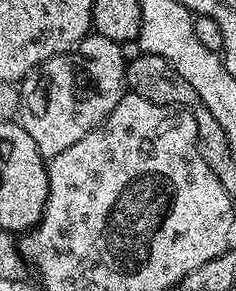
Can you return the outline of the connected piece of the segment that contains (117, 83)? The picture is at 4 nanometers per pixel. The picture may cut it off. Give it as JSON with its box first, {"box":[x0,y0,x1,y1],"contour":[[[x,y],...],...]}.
{"box":[19,33,127,157],"contour":[[[96,33],[86,35],[83,42],[65,55],[56,55],[41,64],[37,70],[25,76],[20,84],[21,113],[19,122],[21,128],[28,133],[31,141],[39,149],[42,157],[52,157],[63,153],[63,149],[71,149],[79,137],[91,133],[115,109],[115,105],[126,94],[125,68],[127,64],[121,44]]]}

